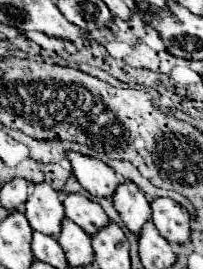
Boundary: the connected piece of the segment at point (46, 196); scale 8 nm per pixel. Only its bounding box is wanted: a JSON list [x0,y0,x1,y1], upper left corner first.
[24,182,64,236]

